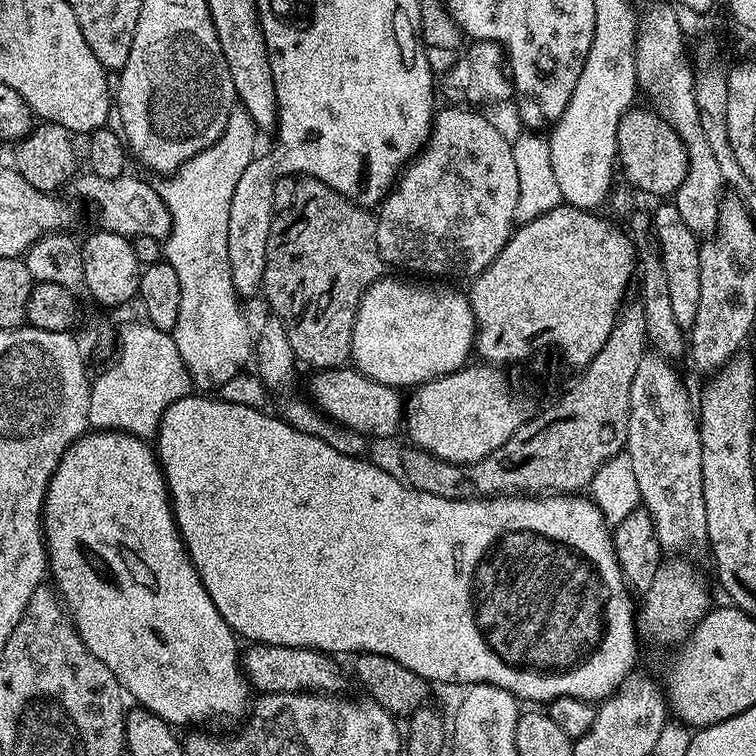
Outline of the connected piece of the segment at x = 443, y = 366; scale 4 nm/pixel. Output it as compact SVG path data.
M383 276L369 284L360 299L352 331L351 361L357 371L374 381L395 388L416 388L435 377L456 372L467 365L476 340L476 319L467 295L444 282L425 282L414 278Z

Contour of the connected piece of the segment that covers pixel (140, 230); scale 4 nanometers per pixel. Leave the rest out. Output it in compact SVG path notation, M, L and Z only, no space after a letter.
M91 174L77 175L71 181L70 189L80 200L85 200L96 211L96 220L101 229L113 232L119 236L153 236L163 241L168 231L172 229L170 212L162 202L159 191L152 188L144 180L125 174L118 178L98 178Z

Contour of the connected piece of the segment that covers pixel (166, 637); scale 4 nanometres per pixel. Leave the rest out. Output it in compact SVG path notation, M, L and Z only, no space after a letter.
M89 430L83 436L77 438L62 454L58 466L48 483L48 496L44 500L42 513L44 525L44 542L48 546L48 567L51 579L58 589L58 595L68 613L72 617L72 623L76 626L76 632L82 638L82 642L120 680L120 687L129 697L137 701L139 707L152 711L171 726L178 724L192 724L188 726L200 726L203 720L236 720L249 711L250 685L242 667L242 652L236 643L238 637L218 614L206 586L200 581L200 571L192 565L192 559L184 545L176 525L176 515L172 512L172 502L168 495L168 483L164 480L164 471L160 468L160 461L154 451L153 445L147 439L140 439L123 431Z

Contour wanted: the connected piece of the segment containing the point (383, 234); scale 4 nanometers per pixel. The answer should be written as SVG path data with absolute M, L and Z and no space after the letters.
M468 106L460 107L464 108L442 109L443 107L441 107L435 113L432 121L432 133L429 134L428 141L412 157L410 163L403 169L402 175L393 184L391 192L378 205L378 211L375 213L378 250L389 269L401 268L399 271L404 274L418 274L414 272L421 272L419 275L424 278L448 278L444 276L468 276L467 278L475 278L486 271L490 266L490 262L494 262L494 258L498 258L498 254L504 249L509 236L514 231L514 225L517 223L516 211L518 210L518 169L514 166L514 154L512 153L509 137L504 137L480 113L483 111L473 110Z

